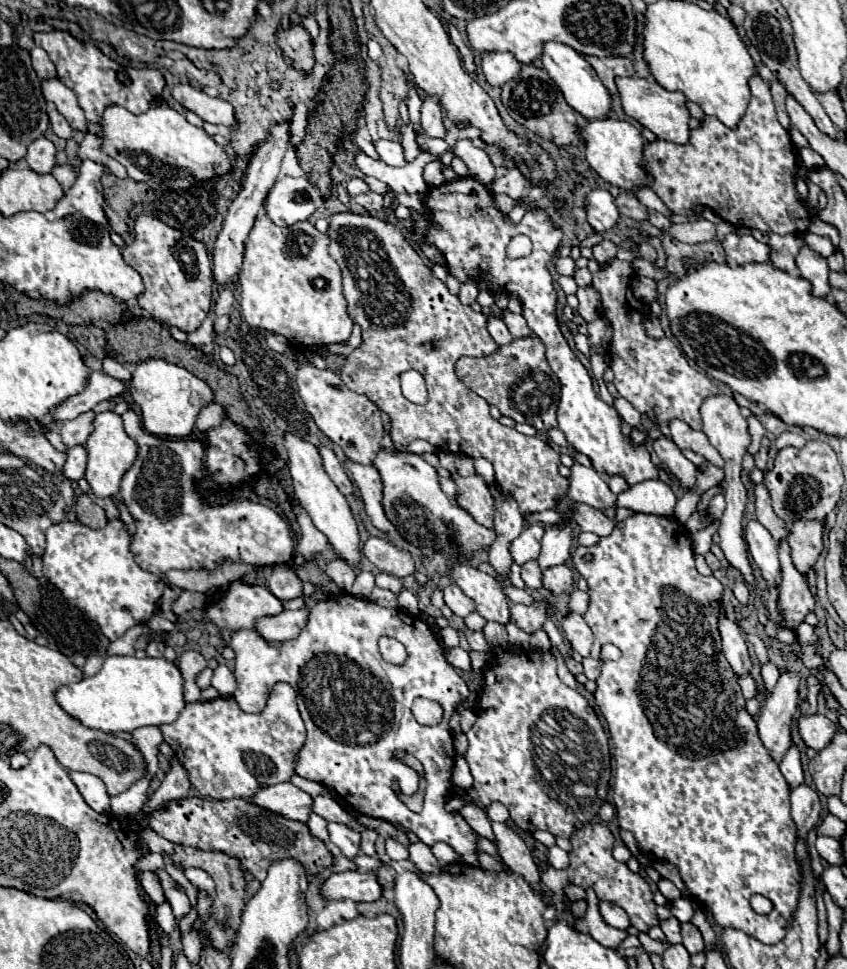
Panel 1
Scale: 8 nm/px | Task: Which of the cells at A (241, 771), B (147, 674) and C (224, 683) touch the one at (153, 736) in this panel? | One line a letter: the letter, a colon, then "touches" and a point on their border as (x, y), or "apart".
A: touches (161, 733)
B: touches (143, 726)
C: apart

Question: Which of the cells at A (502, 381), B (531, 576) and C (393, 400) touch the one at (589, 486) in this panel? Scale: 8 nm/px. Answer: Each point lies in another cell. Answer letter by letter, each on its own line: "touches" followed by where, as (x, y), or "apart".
A: apart
B: apart
C: touches (565, 493)

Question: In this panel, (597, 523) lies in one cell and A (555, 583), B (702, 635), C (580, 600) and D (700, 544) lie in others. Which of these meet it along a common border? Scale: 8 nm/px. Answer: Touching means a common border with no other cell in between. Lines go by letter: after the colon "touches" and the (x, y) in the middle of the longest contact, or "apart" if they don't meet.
A: apart
B: touches (611, 533)
C: apart
D: apart

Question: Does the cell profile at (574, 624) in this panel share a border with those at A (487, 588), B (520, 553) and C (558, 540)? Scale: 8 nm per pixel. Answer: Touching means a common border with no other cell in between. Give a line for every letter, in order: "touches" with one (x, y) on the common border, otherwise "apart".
A: apart
B: apart
C: apart

